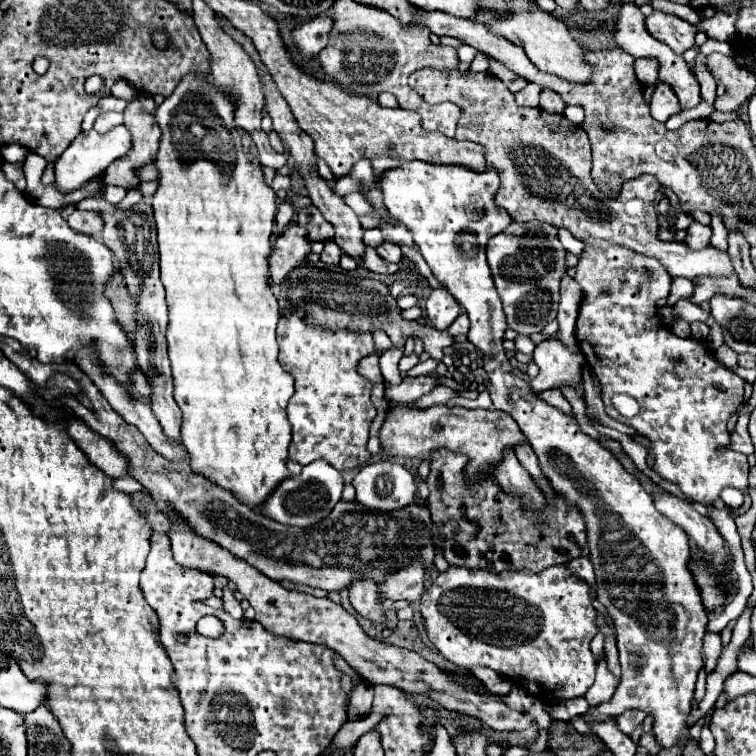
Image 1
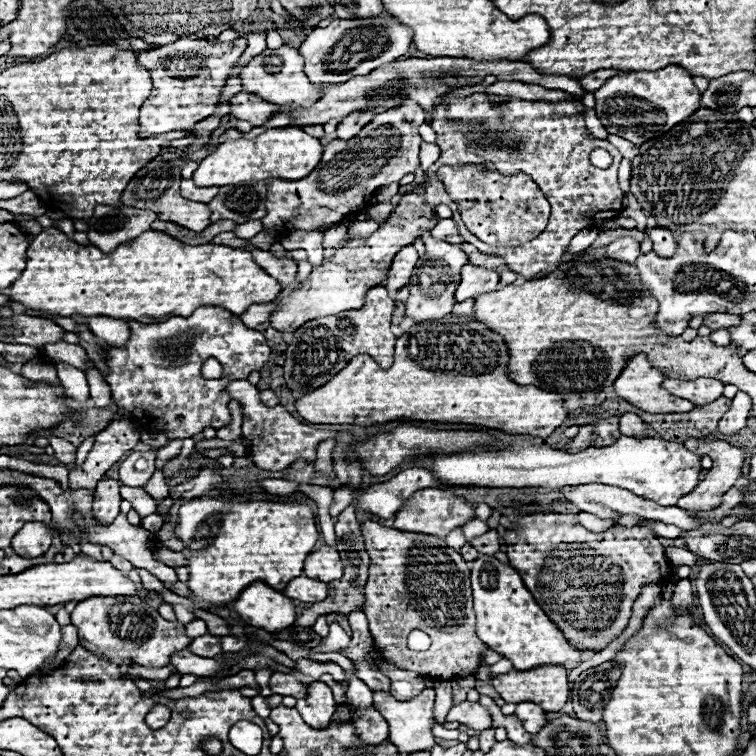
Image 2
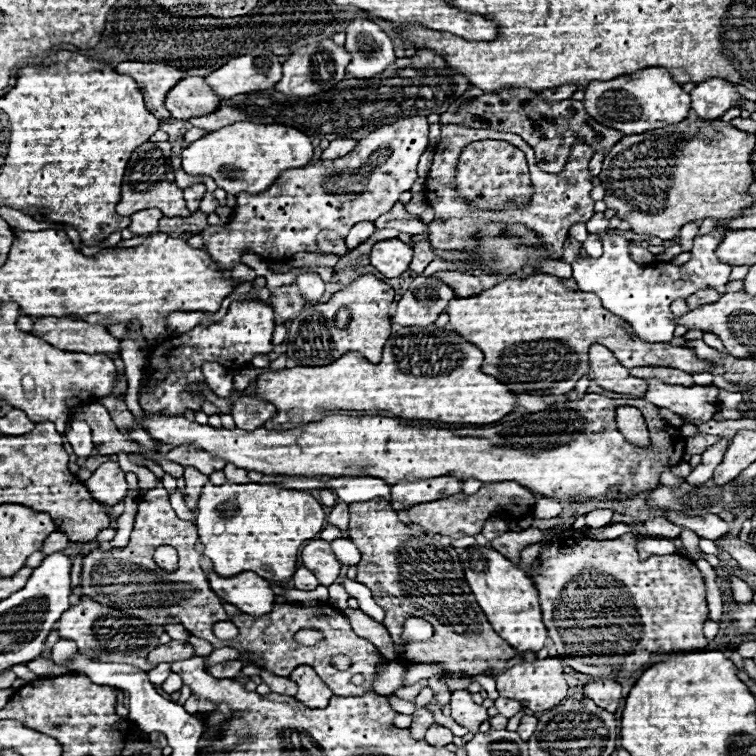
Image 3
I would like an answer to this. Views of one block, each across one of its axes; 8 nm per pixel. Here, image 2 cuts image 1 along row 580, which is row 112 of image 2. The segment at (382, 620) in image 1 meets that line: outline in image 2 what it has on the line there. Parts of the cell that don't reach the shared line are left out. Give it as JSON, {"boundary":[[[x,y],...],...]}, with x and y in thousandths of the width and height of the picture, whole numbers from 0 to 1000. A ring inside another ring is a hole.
{"boundary":[[[487,143],[460,151],[460,153],[447,164],[447,169],[444,169],[447,183],[450,183],[450,185],[463,185],[463,183],[471,180],[471,175],[476,175],[476,169],[481,169],[481,164],[487,164],[492,156],[495,156],[495,148],[487,146]]]}

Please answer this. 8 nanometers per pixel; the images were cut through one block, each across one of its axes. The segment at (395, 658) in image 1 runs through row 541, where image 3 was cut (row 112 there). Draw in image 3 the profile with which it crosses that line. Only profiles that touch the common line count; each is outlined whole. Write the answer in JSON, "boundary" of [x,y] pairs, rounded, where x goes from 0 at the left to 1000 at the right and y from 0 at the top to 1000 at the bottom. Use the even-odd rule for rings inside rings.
{"boundary":[[[265,101],[241,103],[217,132],[217,140],[235,159],[251,159],[257,153],[270,153],[283,148],[291,138],[291,130],[278,119],[278,114]]]}

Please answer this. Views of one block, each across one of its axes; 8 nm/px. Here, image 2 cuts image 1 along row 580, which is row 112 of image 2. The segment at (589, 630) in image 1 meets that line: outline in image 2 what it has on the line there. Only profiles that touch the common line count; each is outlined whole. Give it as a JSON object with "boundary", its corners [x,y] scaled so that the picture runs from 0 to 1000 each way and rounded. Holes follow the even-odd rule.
{"boundary":[[[630,122],[630,124],[616,127],[616,130],[593,132],[593,135],[577,140],[574,148],[569,151],[569,167],[571,167],[571,172],[579,180],[577,183],[577,193],[582,196],[582,209],[566,222],[566,235],[571,241],[571,243],[563,246],[566,270],[571,270],[571,272],[593,270],[601,278],[598,288],[603,291],[608,312],[616,320],[627,323],[640,336],[656,336],[656,339],[667,341],[672,354],[685,360],[685,362],[690,362],[693,368],[704,368],[712,360],[728,354],[730,349],[738,352],[749,325],[754,323],[754,317],[772,302],[786,302],[786,299],[791,299],[799,291],[815,288],[820,283],[823,265],[825,265],[825,254],[817,246],[817,220],[820,220],[823,204],[804,185],[786,183],[775,172],[772,146],[775,146],[772,138],[767,132],[762,132],[762,130],[743,132],[743,135],[720,135],[720,132],[688,132],[688,130],[677,130],[677,127],[648,130],[640,122]],[[786,196],[802,196],[812,206],[812,217],[804,225],[794,225],[794,222],[780,217],[780,201]],[[611,217],[646,217],[640,222],[646,222],[646,225],[651,222],[651,225],[656,225],[656,228],[661,228],[667,233],[677,233],[677,230],[685,230],[685,228],[698,230],[712,243],[712,249],[720,254],[720,259],[730,270],[730,283],[728,283],[728,294],[725,294],[722,304],[714,312],[709,312],[706,317],[701,317],[698,323],[693,323],[693,325],[646,325],[646,323],[635,320],[630,312],[624,312],[616,304],[614,294],[608,291],[608,280],[606,280],[603,267],[593,259],[590,249],[585,246],[585,241],[577,241],[579,220],[611,220]]]}

